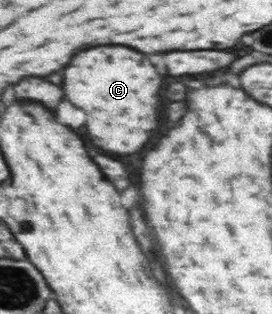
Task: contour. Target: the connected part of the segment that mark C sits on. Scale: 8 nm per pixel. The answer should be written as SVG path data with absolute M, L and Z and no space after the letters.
M103 45L77 53L65 67L65 97L87 113L87 133L99 139L95 145L119 153L133 155L141 151L161 127L161 85L163 77L155 71L149 57L123 45Z

